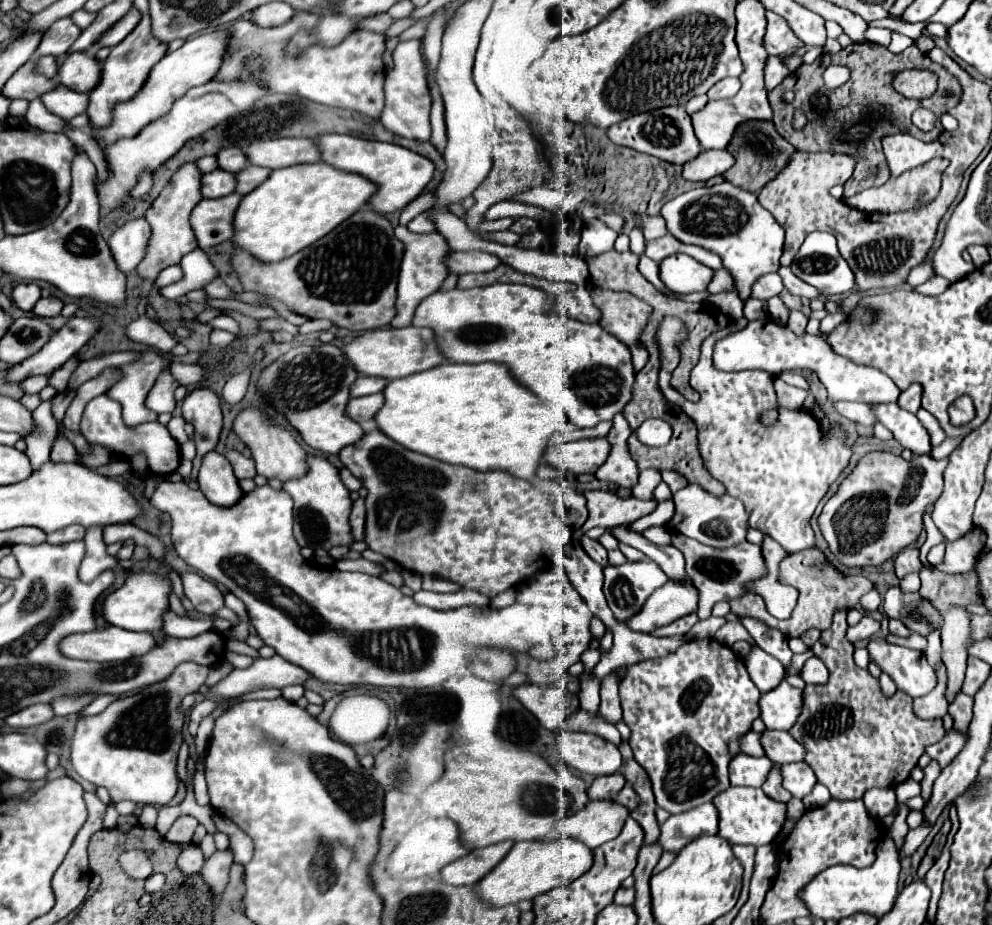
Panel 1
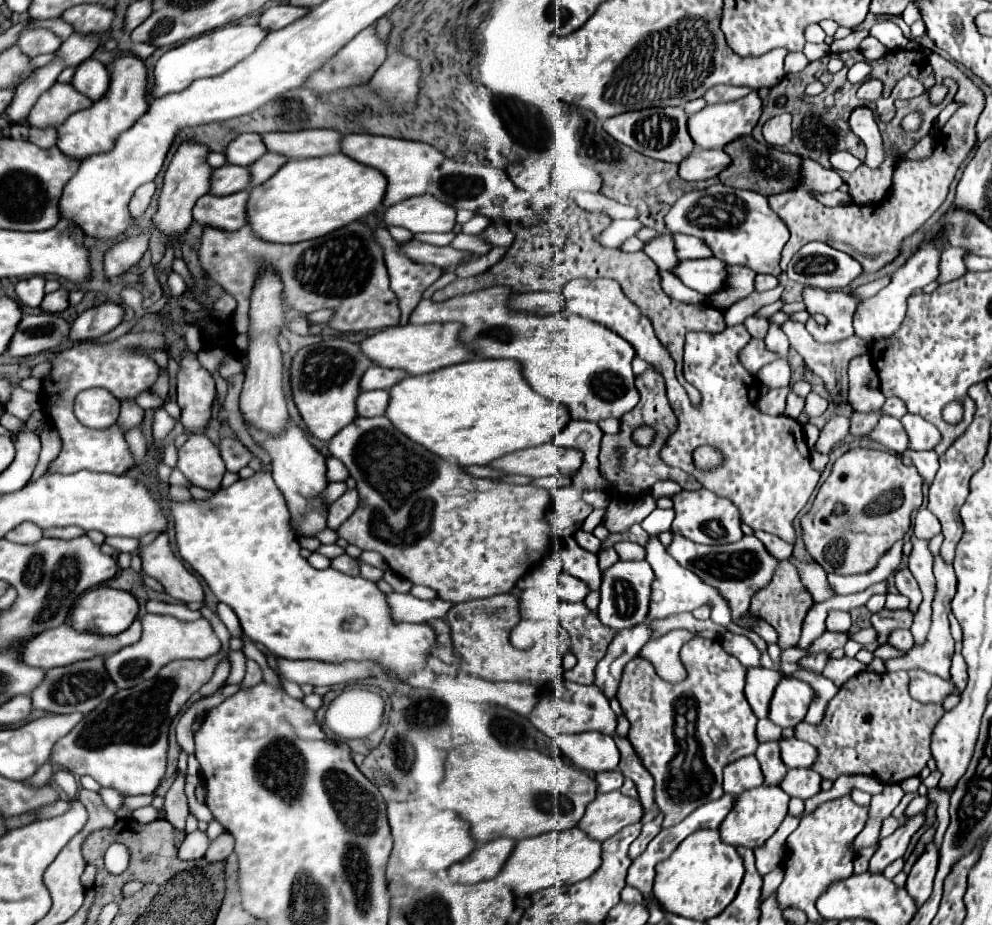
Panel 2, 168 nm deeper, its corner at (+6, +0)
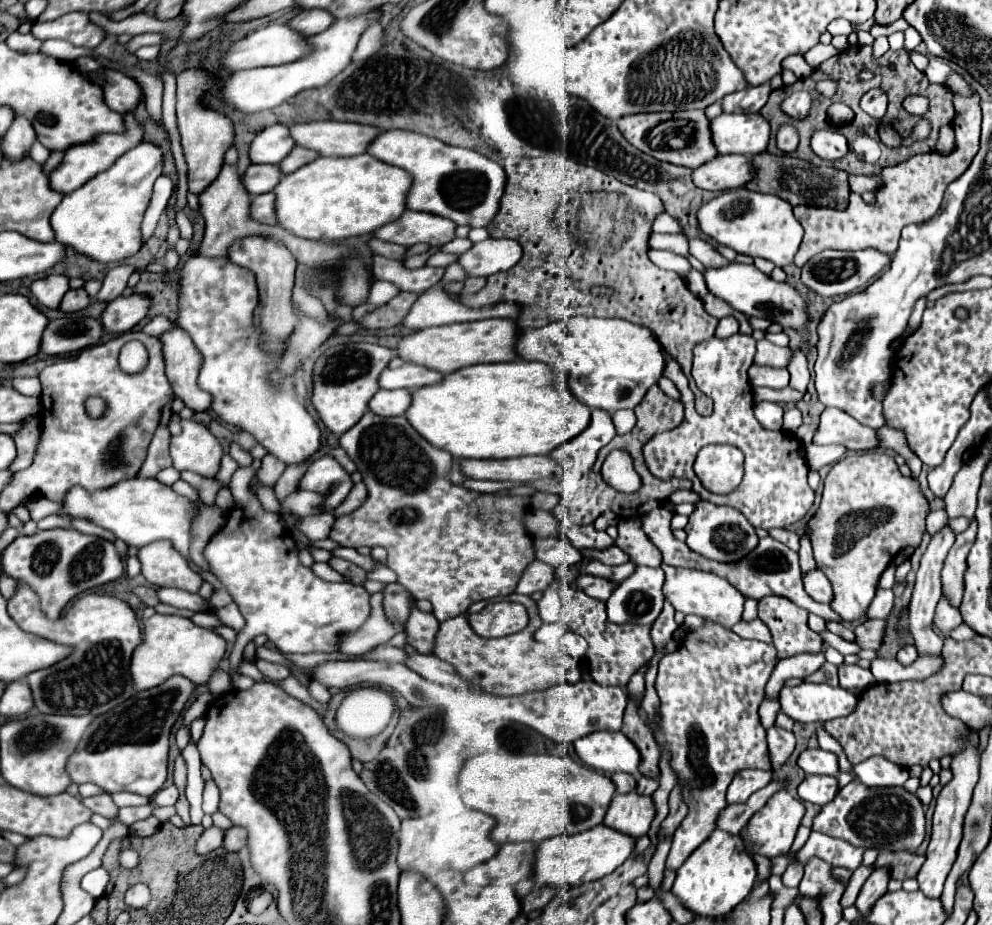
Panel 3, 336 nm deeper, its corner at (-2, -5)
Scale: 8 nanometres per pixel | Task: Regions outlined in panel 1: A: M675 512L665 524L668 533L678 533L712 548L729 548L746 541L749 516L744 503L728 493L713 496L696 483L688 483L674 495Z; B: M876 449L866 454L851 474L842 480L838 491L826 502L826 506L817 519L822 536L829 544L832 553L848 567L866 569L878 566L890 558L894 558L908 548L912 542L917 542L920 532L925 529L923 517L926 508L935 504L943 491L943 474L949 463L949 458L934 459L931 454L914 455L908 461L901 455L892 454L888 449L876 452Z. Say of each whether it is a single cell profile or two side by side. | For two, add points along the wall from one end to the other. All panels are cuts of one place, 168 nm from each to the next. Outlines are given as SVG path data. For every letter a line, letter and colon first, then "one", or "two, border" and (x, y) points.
A: one
B: one

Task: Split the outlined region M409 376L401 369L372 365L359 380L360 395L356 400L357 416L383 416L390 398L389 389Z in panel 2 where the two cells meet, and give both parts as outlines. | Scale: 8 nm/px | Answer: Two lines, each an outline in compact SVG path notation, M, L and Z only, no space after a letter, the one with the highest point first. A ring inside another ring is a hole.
M372 365L359 380L359 389L361 391L389 390L407 376L409 376L409 373L401 369Z
M389 390L361 391L356 400L357 416L370 418L385 415L389 398Z

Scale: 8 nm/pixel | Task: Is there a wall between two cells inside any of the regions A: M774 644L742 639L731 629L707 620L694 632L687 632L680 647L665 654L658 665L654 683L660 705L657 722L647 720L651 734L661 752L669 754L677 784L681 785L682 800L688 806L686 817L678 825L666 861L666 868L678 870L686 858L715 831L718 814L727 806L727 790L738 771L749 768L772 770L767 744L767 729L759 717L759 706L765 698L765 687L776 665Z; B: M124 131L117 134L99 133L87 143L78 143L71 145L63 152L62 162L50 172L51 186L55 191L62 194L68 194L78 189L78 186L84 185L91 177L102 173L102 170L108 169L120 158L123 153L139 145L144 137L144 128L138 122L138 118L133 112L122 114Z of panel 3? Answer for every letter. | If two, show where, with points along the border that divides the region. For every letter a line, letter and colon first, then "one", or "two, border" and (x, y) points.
A: one
B: one

